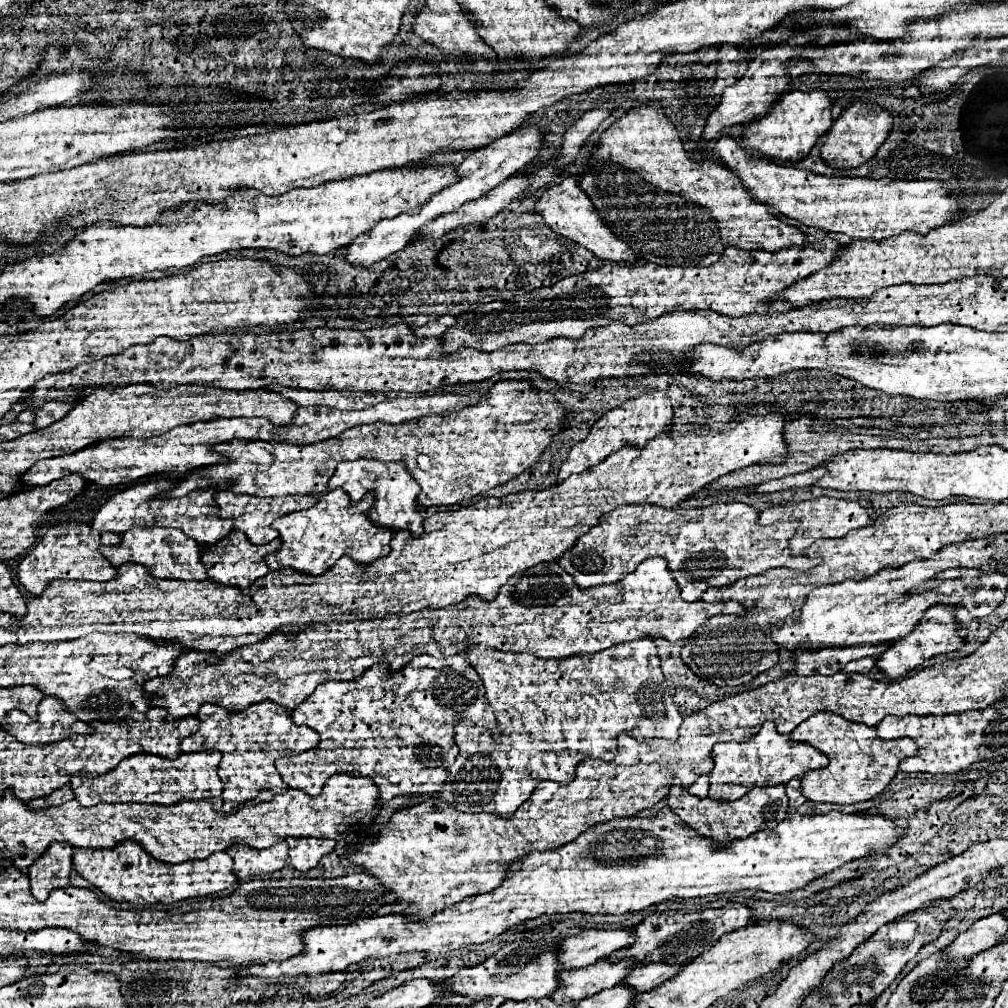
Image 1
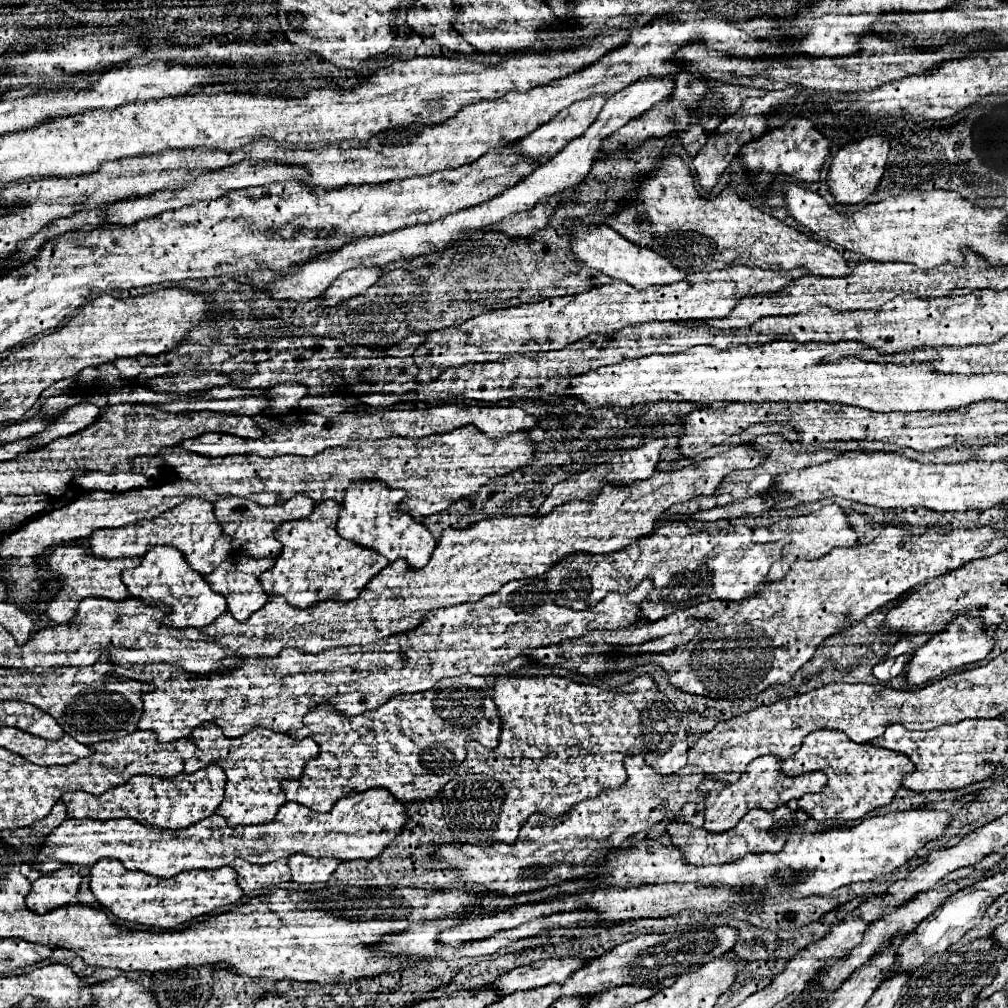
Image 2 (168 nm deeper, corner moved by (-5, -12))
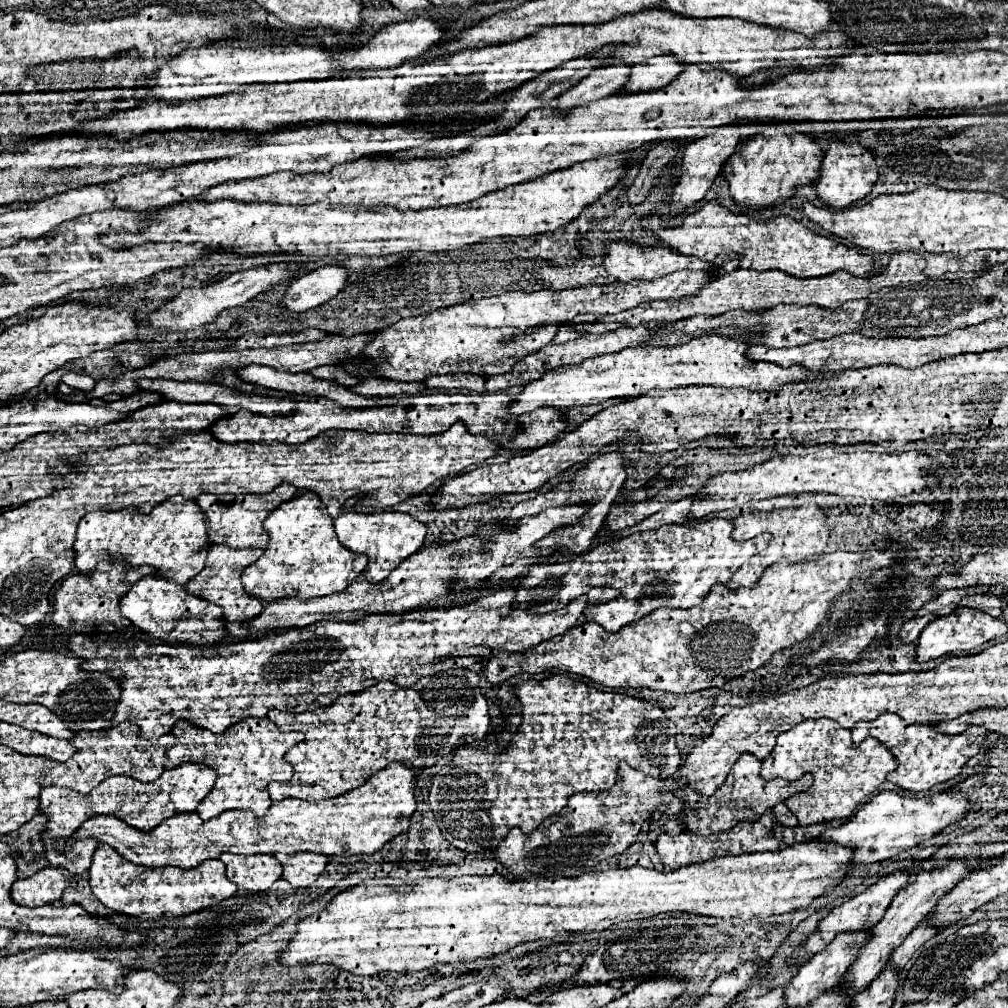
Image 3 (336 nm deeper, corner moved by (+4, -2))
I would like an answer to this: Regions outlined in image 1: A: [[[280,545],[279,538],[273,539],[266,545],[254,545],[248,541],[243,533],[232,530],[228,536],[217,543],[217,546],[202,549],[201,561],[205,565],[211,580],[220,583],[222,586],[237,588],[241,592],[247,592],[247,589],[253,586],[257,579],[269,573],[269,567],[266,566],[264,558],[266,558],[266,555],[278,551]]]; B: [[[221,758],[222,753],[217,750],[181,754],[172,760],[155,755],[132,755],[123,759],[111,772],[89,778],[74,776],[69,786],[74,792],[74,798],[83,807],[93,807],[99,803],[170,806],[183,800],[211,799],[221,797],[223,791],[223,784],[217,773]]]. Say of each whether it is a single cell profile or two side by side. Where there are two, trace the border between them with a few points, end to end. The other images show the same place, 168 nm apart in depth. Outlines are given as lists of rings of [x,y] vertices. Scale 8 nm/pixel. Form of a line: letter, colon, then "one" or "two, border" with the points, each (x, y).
A: one
B: one

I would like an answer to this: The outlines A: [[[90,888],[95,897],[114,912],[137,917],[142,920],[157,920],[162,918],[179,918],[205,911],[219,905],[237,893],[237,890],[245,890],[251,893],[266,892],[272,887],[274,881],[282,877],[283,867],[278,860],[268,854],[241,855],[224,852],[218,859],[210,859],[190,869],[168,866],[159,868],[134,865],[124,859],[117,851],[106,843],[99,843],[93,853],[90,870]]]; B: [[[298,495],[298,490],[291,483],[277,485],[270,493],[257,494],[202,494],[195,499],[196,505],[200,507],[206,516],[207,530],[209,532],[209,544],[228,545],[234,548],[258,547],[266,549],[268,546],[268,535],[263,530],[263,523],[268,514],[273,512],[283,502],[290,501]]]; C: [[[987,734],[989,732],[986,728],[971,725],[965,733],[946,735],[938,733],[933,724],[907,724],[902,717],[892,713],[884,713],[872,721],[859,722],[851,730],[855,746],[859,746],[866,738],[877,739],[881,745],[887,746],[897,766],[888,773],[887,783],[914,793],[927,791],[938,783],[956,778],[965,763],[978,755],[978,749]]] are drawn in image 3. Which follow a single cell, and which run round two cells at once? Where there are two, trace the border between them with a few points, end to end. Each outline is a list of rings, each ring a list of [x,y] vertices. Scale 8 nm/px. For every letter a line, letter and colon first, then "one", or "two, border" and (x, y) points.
A: two, border (219, 857), (219, 860), (225, 867), (227, 878), (238, 888)
B: one
C: one

